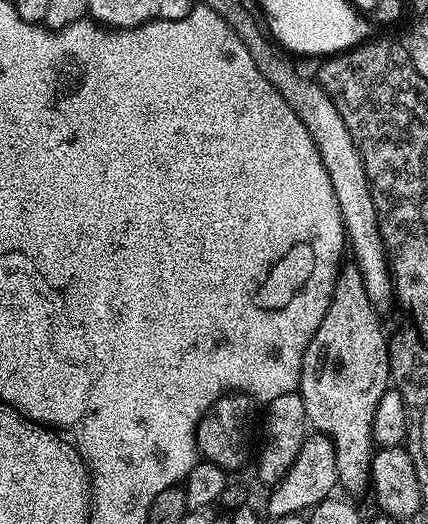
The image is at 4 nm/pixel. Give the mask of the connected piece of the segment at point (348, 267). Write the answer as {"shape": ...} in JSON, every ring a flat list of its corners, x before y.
{"shape":[[346,263,340,267,338,278,334,282,334,292,328,297,325,319,321,321,321,327,314,333,313,340,309,342,309,347,302,356,297,393,302,396,308,425,314,431,330,438,335,446,339,486,347,489,348,495,359,494,370,487,373,414,381,396,391,384,389,342,386,333,383,334,379,318,381,318,380,313,369,300,365,290,363,274,354,263]]}

